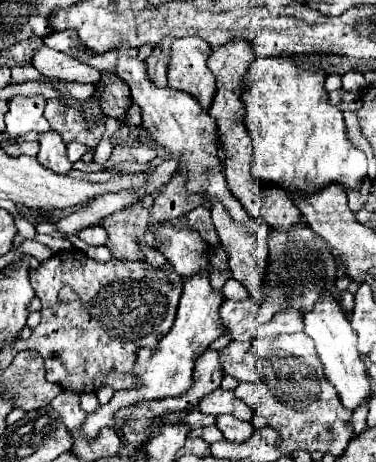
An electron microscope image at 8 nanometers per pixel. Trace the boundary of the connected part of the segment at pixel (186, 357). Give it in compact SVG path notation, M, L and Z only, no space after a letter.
M209 270L197 272L189 278L185 278L183 284L183 294L179 300L179 308L177 308L177 318L173 322L173 328L167 336L163 336L163 340L159 342L159 346L155 350L147 350L141 348L137 352L137 362L135 362L135 376L141 378L143 386L137 386L133 390L121 390L115 392L113 400L105 406L101 406L99 412L89 414L81 432L93 440L99 434L99 428L109 426L115 432L121 432L121 424L115 420L115 412L119 408L143 402L143 400L157 400L157 398L167 398L167 396L181 396L183 392L189 390L191 380L193 380L193 368L195 368L195 360L205 352L205 348L217 340L223 334L223 322L219 318L219 308L223 304L223 294L213 290L211 282L209 282Z

